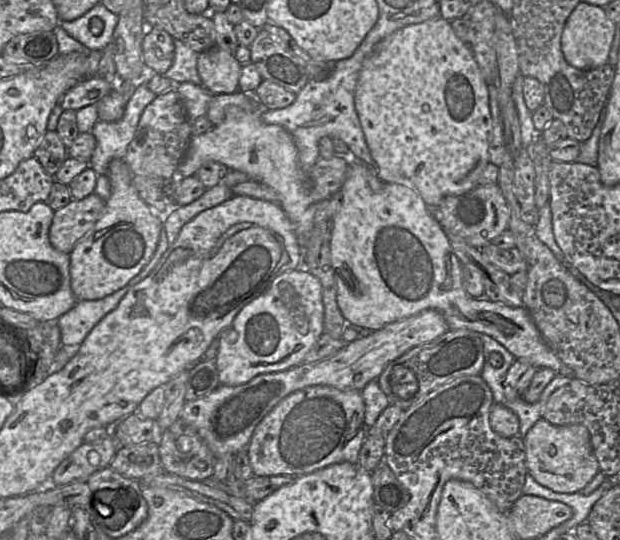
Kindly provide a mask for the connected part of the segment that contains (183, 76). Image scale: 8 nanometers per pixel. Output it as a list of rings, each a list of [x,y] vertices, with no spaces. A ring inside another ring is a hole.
[[[174,39],[174,45],[174,61],[164,76],[169,78],[174,84],[190,82],[202,86],[202,81],[197,71],[199,54],[178,39]]]

